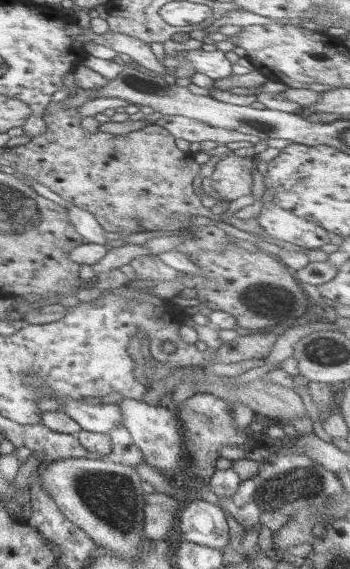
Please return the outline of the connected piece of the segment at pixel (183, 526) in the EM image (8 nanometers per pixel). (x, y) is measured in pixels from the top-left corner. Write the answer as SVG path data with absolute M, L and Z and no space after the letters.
M202 500L190 501L179 514L179 532L184 542L223 550L229 532L222 508Z

